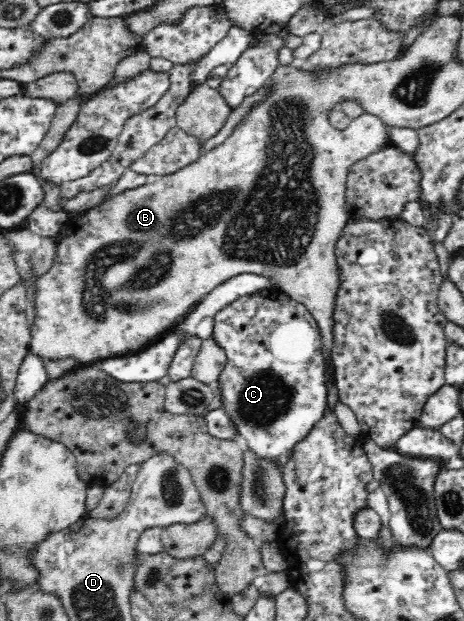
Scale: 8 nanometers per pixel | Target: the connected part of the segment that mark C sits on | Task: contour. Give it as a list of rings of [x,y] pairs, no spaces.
[[[266,288],[241,296],[218,312],[212,336],[227,354],[226,364],[216,382],[221,392],[222,408],[236,426],[238,435],[247,441],[253,452],[262,458],[285,461],[292,446],[298,444],[328,410],[321,335],[315,318],[302,303],[292,300],[284,291]]]

